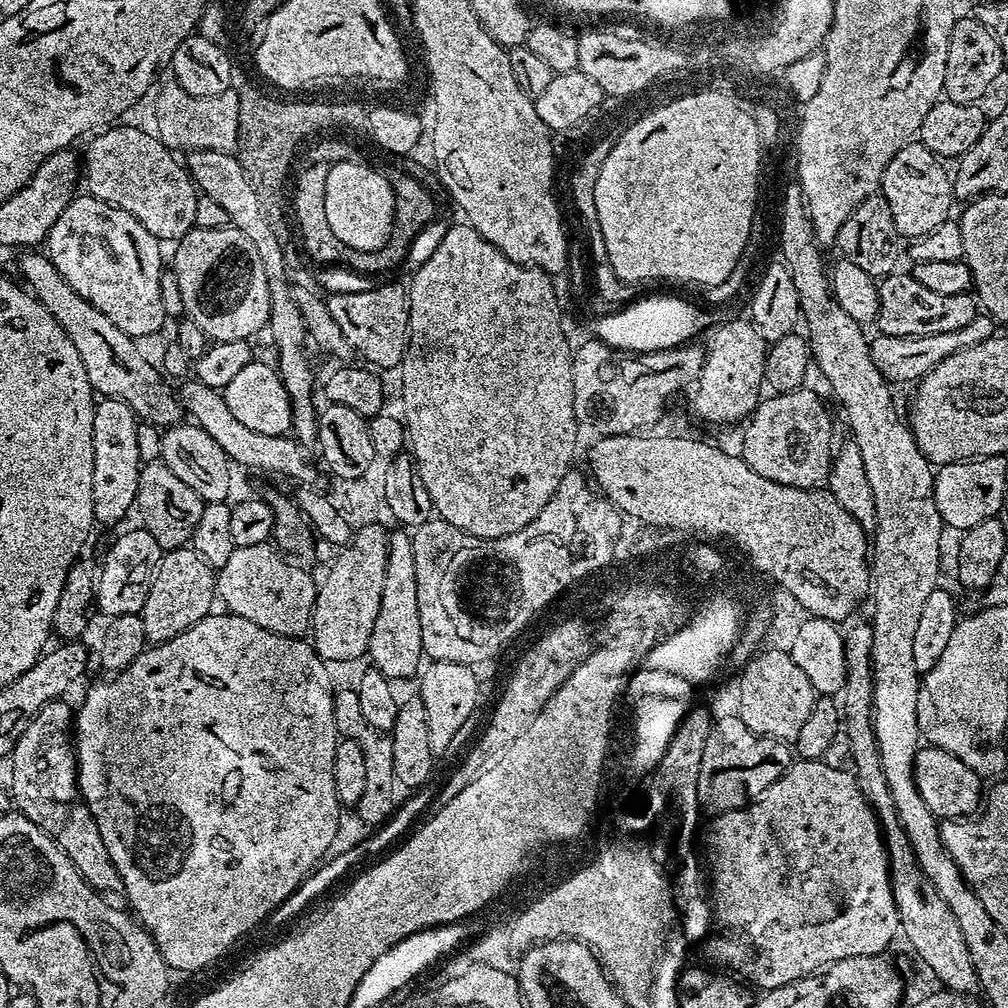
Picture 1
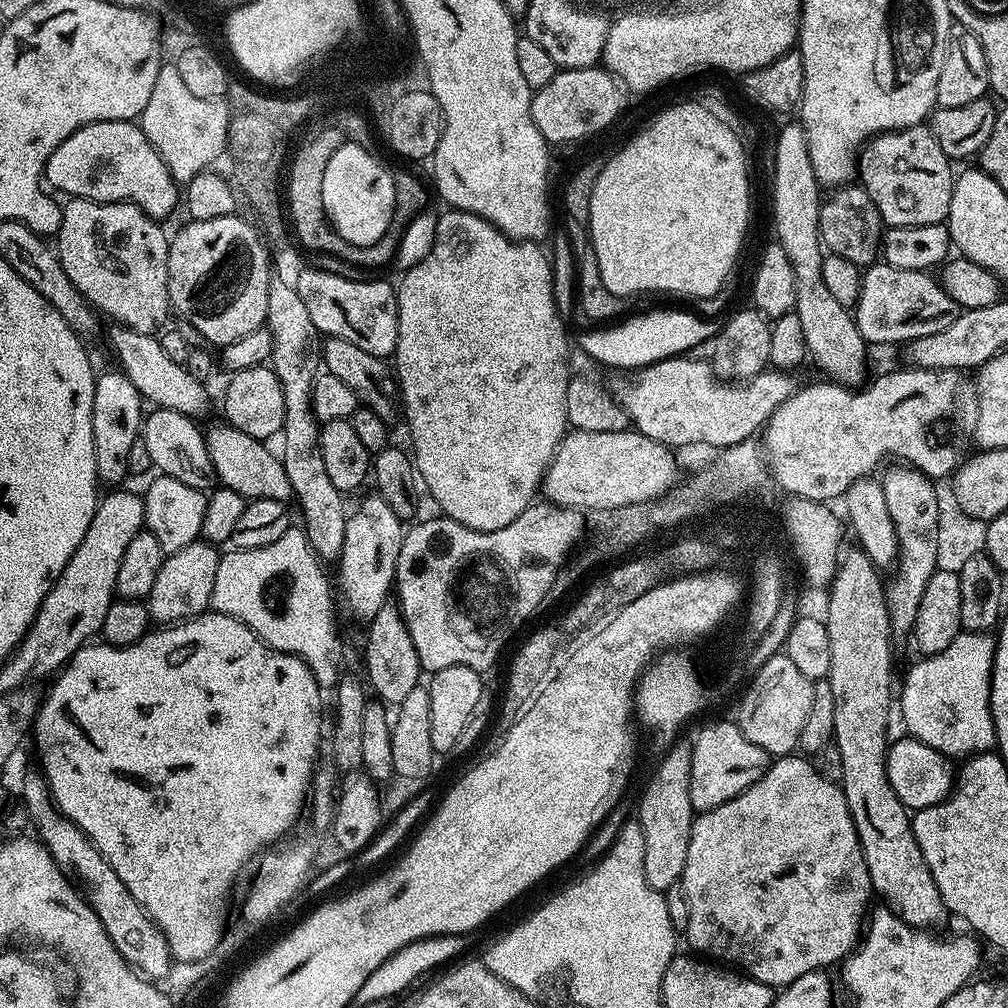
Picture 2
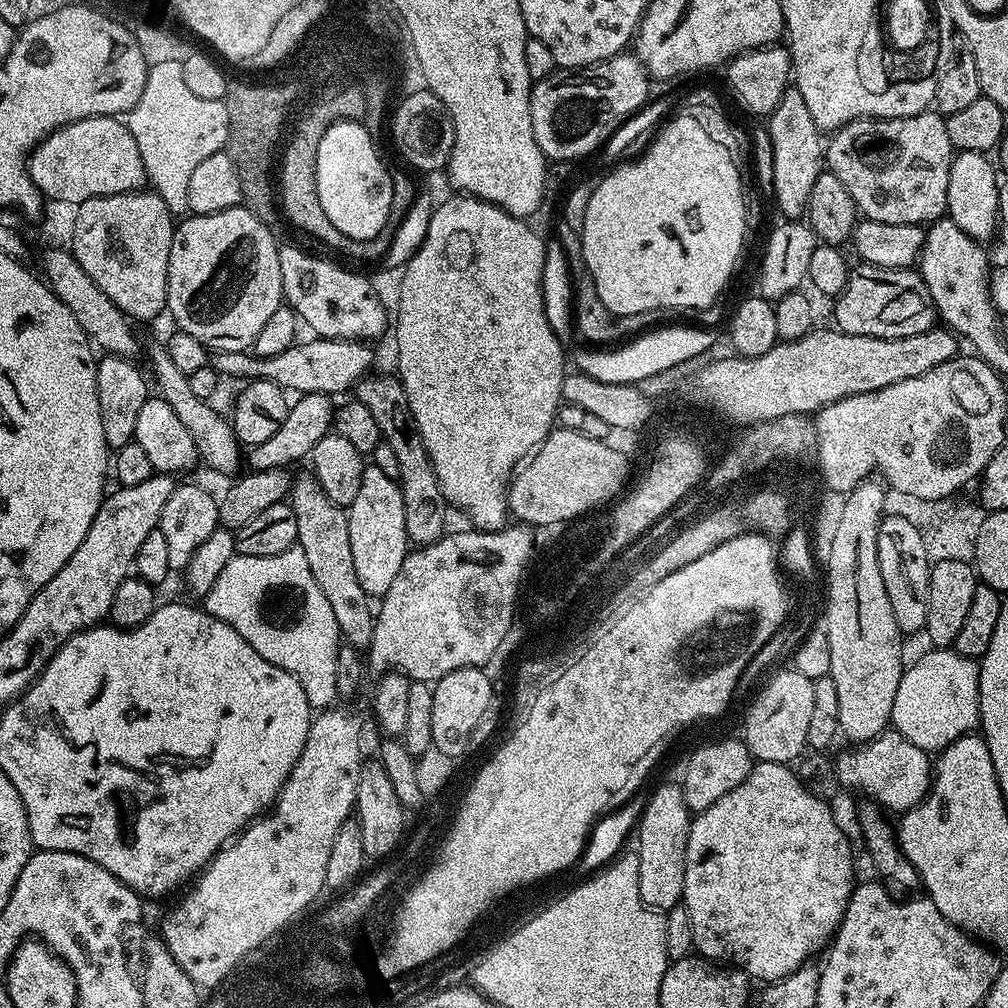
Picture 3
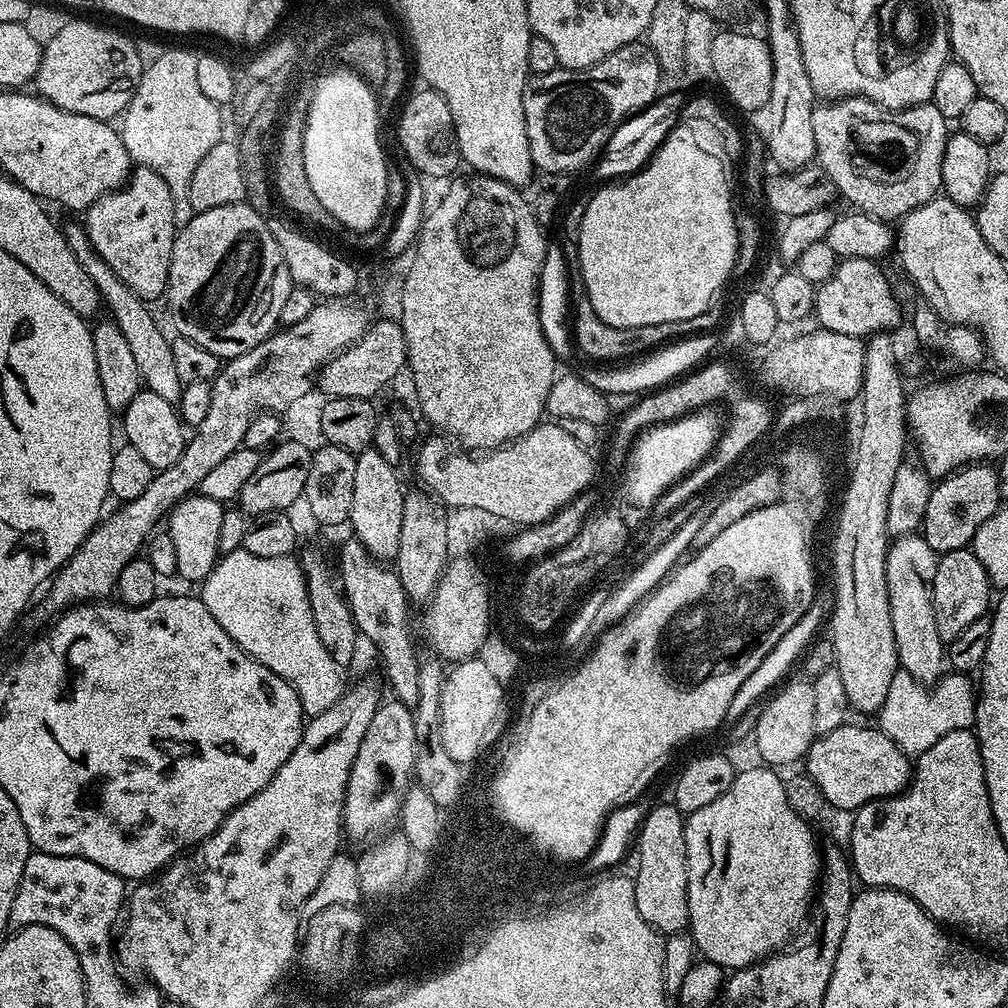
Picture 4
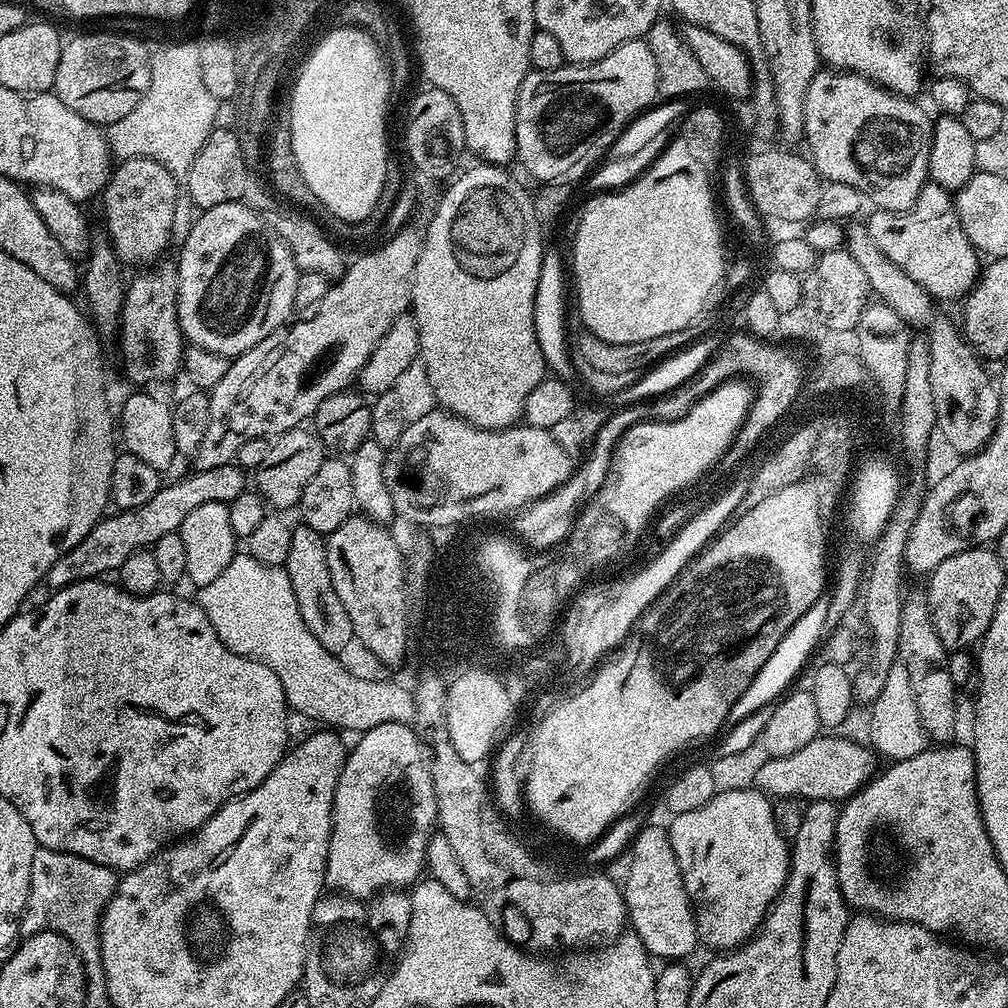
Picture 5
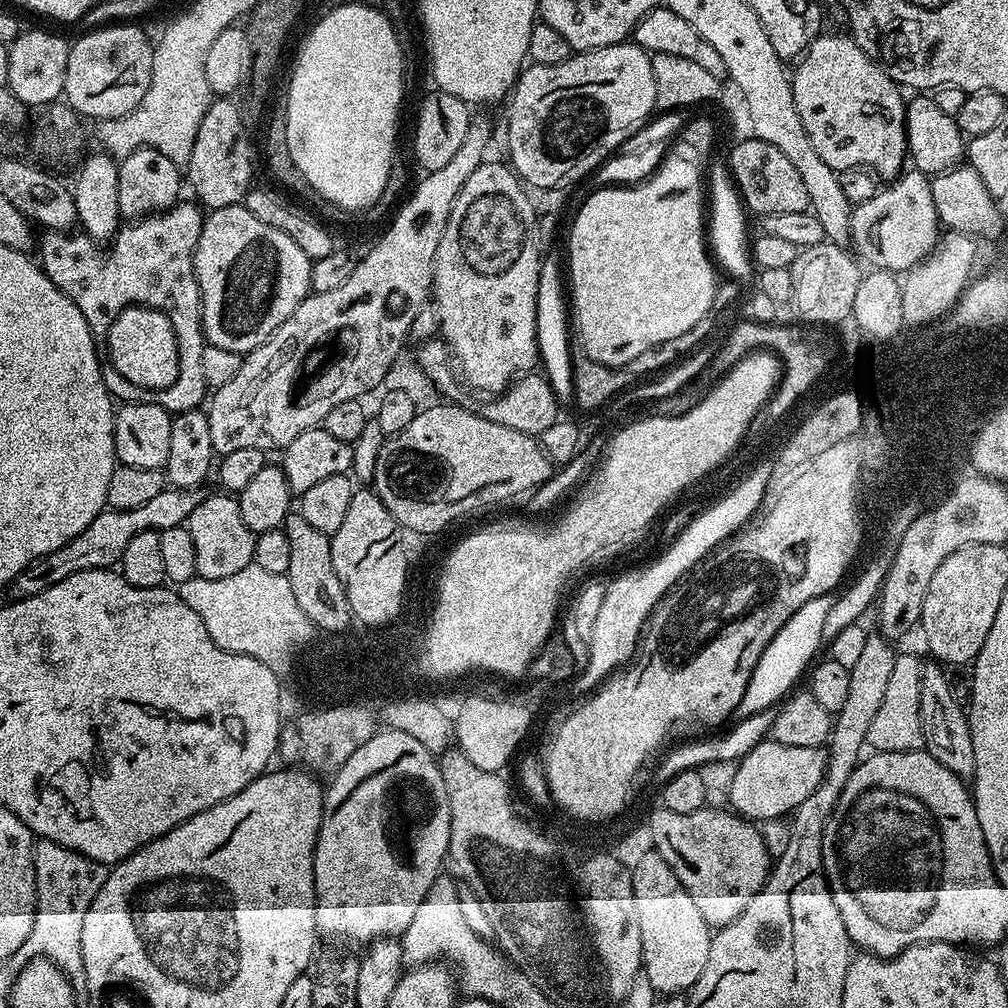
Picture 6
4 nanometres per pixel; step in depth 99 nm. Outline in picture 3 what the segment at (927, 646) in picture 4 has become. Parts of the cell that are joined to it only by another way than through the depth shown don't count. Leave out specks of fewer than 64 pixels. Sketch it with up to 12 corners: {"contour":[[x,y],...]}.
{"contour":[[905,518],[878,526],[878,570],[901,633],[930,606],[923,534]]}

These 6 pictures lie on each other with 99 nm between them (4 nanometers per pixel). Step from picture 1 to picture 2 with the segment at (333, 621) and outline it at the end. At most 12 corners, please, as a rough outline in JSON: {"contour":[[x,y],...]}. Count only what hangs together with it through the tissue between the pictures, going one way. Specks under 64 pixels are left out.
{"contour":[[379,494],[345,522],[344,604],[367,622],[389,603],[405,525]]}

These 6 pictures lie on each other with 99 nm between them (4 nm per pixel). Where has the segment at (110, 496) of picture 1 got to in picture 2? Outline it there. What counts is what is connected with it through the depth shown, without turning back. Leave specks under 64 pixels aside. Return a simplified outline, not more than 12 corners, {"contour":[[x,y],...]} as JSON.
{"contour":[[119,370],[94,386],[96,475],[120,486],[141,435],[140,392]]}

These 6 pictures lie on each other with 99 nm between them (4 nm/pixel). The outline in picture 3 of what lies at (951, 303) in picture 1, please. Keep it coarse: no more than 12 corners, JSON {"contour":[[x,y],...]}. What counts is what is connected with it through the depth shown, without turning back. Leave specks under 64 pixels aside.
{"contour":[[863,262],[834,300],[835,327],[910,338],[937,327],[915,267]]}

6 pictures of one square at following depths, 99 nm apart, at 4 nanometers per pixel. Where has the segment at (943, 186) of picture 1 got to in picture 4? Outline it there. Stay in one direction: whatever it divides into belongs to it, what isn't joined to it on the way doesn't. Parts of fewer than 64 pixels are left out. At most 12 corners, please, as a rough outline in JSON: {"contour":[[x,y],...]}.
{"contour":[[931,102],[817,103],[815,163],[853,209],[938,196],[950,121]]}

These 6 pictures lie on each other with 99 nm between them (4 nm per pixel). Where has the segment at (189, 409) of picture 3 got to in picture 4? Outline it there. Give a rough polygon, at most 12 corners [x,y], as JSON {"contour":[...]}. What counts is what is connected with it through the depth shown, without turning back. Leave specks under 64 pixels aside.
{"contour":[[62,231],[134,354],[143,387],[175,405],[182,385],[171,339],[151,307],[90,246]]}

